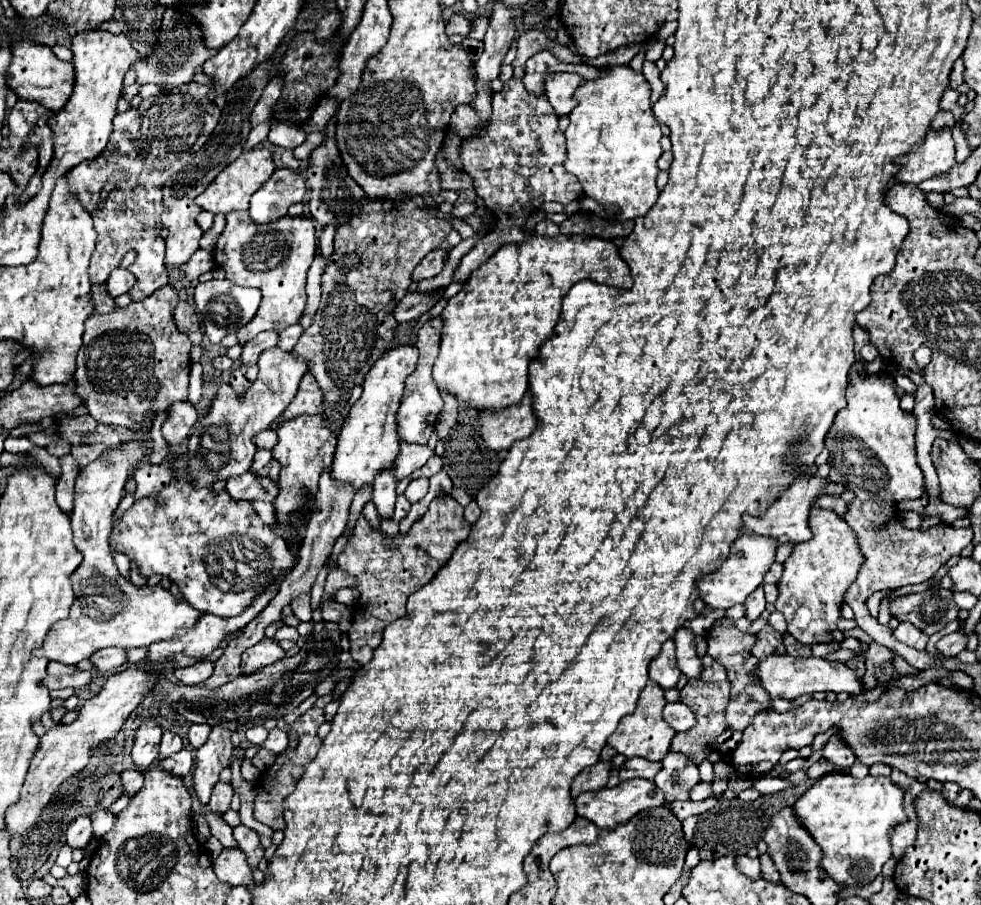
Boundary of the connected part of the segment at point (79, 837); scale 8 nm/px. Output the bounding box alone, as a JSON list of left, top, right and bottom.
[66,817,92,849]

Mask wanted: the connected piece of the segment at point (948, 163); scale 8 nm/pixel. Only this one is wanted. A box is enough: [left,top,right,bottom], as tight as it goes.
[894,129,956,185]

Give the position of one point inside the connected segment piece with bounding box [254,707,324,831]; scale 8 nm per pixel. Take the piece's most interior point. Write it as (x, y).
(274, 785)

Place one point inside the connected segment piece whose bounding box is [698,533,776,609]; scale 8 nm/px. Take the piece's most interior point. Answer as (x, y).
(751, 556)

